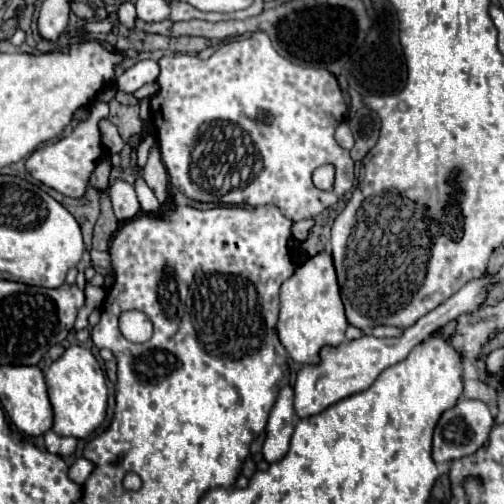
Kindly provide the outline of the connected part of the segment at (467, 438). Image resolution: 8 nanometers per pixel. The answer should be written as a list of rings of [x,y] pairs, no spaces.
[[[459,398],[459,402],[447,410],[441,420],[437,422],[435,428],[435,436],[433,436],[433,460],[437,464],[441,462],[449,462],[449,460],[457,460],[463,456],[469,456],[473,452],[477,452],[489,436],[489,430],[493,428],[495,420],[487,408],[487,404],[479,402],[479,400],[469,400],[469,398]]]

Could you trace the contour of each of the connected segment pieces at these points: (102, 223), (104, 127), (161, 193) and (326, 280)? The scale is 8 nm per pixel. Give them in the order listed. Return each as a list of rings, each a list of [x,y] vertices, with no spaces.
[[[99,192],[99,204],[101,204],[101,214],[97,220],[97,232],[93,232],[93,240],[95,240],[95,248],[99,248],[97,242],[111,242],[113,232],[117,230],[117,218],[113,216],[113,208],[111,208],[111,200],[107,194]]]
[[[103,118],[103,120],[99,122],[99,130],[101,130],[101,142],[103,142],[105,150],[107,150],[109,154],[117,154],[117,152],[121,152],[121,148],[123,148],[123,140],[121,140],[121,136],[119,136],[115,124],[109,122],[107,118]]]
[[[153,144],[151,150],[149,150],[149,158],[147,158],[147,164],[143,168],[143,178],[147,182],[147,186],[155,192],[157,200],[161,204],[167,204],[169,200],[169,182],[167,182],[167,172],[165,172],[165,166],[161,162],[161,154],[159,154],[159,146]]]
[[[321,252],[297,268],[295,274],[281,286],[281,314],[277,324],[279,340],[297,364],[319,364],[321,348],[335,348],[343,344],[347,326],[333,260],[327,252]]]

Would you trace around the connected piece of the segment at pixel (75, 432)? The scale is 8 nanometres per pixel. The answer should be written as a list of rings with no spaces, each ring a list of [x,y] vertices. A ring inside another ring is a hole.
[[[77,344],[69,346],[65,354],[49,366],[49,370],[45,372],[45,382],[55,414],[53,432],[57,432],[59,436],[87,438],[93,430],[101,426],[107,414],[107,384],[103,370],[87,348]]]

